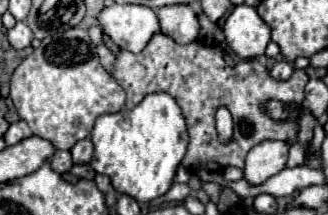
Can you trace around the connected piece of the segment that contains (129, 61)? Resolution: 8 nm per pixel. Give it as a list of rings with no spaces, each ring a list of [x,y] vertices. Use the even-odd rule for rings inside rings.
[[[157,32],[151,38],[151,46],[145,46],[141,54],[121,50],[115,58],[111,76],[127,92],[127,108],[137,106],[151,92],[167,92],[181,106],[187,130],[189,146],[183,158],[185,168],[211,168],[209,172],[221,172],[215,168],[237,166],[243,168],[247,152],[263,140],[285,140],[293,142],[297,126],[291,122],[273,122],[267,114],[261,112],[261,102],[277,98],[281,102],[291,102],[301,106],[305,98],[305,84],[309,76],[305,70],[295,68],[289,80],[273,80],[269,70],[256,59],[243,60],[235,68],[229,68],[223,58],[221,46],[211,46],[205,42],[177,44],[173,38]],[[263,94],[263,98],[261,98]],[[227,106],[235,120],[235,134],[229,144],[221,144],[215,130],[215,110]]]

